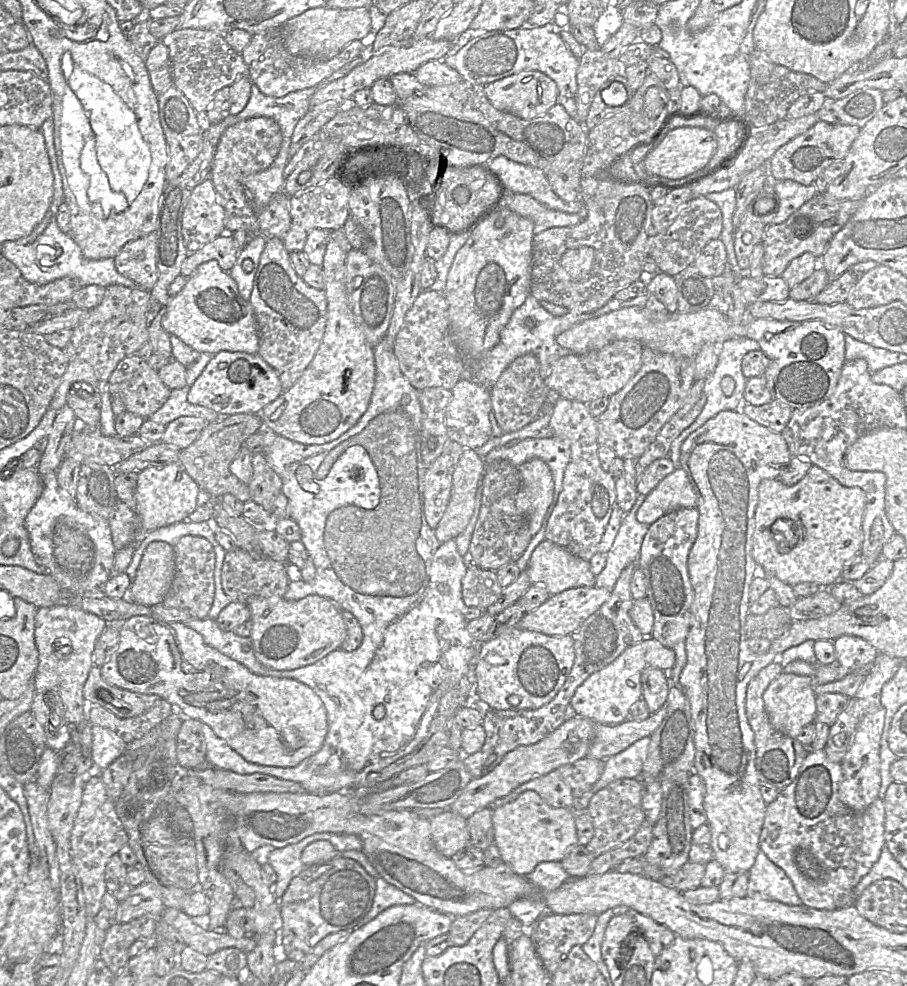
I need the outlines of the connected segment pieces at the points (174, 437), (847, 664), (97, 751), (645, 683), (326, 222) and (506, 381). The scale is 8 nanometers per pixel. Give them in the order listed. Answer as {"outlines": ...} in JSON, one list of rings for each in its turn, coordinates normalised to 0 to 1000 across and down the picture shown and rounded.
{"outlines":[[[[197,423],[183,432],[178,447],[203,456],[214,449],[229,430],[219,423]]],[[[929,644],[918,650],[922,671],[937,681],[950,681],[964,671],[967,658],[949,646]]],[[[101,735],[100,742],[103,777],[115,781],[139,762],[141,755],[111,736]]],[[[713,676],[707,684],[708,708],[717,723],[724,722],[733,715],[739,698],[736,681],[722,676]]],[[[367,178],[347,190],[321,199],[319,201],[321,230],[311,242],[315,254],[319,257],[334,255],[338,239],[348,231],[378,232],[385,221],[386,196],[387,192]]],[[[589,359],[569,363],[540,394],[542,417],[551,434],[561,439],[588,428],[600,416],[606,397],[595,380],[594,366]]]]}

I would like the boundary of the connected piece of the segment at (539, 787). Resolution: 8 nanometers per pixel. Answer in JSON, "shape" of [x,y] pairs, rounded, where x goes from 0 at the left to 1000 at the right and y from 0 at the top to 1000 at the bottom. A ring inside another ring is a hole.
{"shape":[[[614,781],[579,793],[563,802],[560,806],[544,813],[544,819],[567,812],[576,803],[590,802],[605,817],[610,819],[633,819],[635,810],[630,799],[622,793]]]}

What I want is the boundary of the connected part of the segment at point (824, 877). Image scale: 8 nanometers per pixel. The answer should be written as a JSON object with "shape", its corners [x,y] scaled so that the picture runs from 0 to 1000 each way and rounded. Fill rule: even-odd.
{"shape":[[[908,760],[891,762],[880,784],[877,786],[872,794],[859,803],[854,812],[846,815],[842,834],[837,850],[838,862],[840,862],[847,870],[858,879],[863,881],[868,888],[872,891],[874,899],[883,912],[884,916],[893,921],[902,923],[922,923],[935,918],[942,917],[940,902],[961,880],[961,878],[969,871],[971,863],[976,858],[976,818],[975,812],[967,809],[951,823],[943,823],[932,815],[925,809],[925,797],[928,791],[927,774],[916,773],[911,766]]]}

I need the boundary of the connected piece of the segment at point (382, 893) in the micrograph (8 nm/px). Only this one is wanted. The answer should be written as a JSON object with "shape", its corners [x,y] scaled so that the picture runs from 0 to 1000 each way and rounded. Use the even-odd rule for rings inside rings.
{"shape":[[[420,889],[415,892],[415,906],[410,921],[404,929],[396,935],[394,941],[398,941],[413,932],[419,926],[426,922],[438,918],[454,918],[460,914],[452,908],[445,906],[438,900],[429,897]]]}

